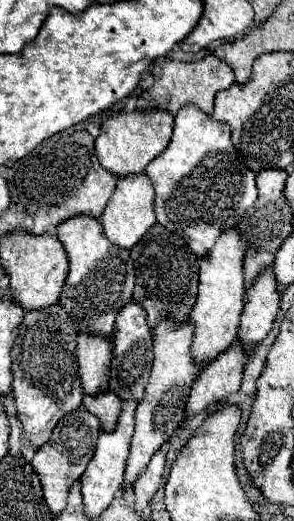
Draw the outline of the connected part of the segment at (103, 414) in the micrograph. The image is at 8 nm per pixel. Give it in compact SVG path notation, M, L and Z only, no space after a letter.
M101 392L97 396L85 396L83 398L83 406L93 412L99 420L101 420L101 426L103 430L113 430L115 424L117 424L117 418L121 414L121 402L117 398L115 392Z

